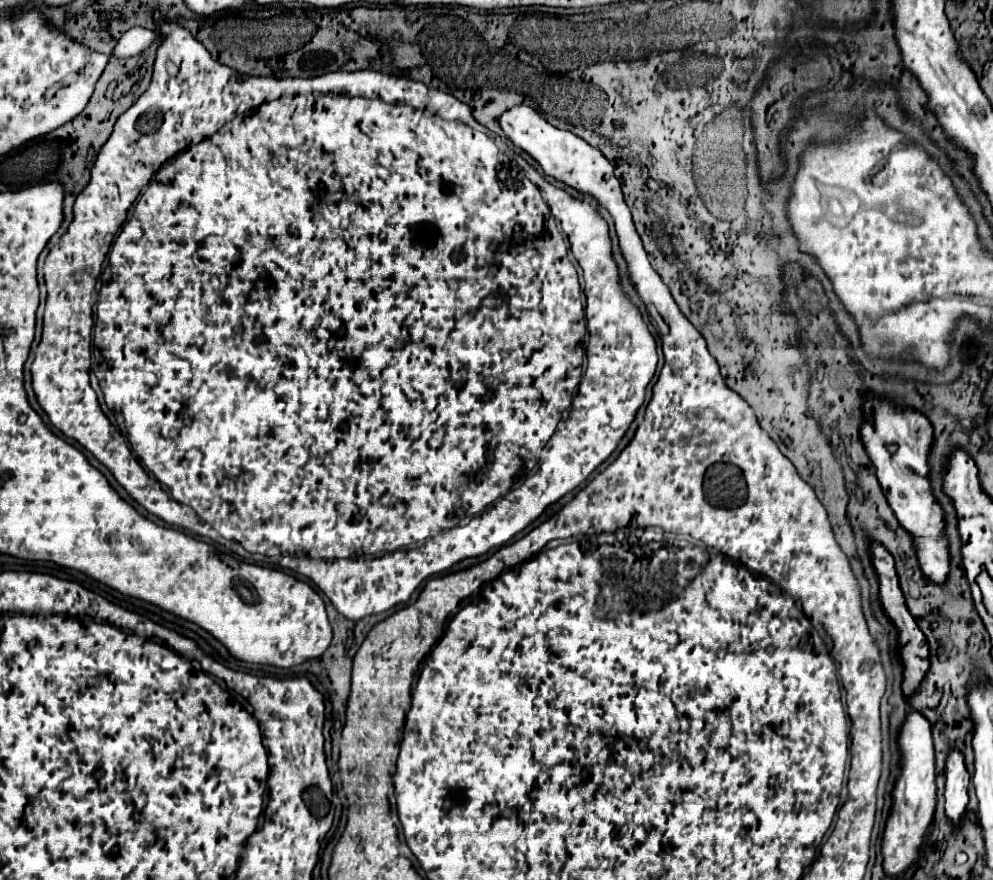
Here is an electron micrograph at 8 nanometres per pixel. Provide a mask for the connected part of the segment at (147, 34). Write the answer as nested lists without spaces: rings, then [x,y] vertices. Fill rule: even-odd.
[[[133,27],[129,29],[117,43],[115,47],[115,55],[117,57],[133,57],[133,55],[139,55],[143,53],[153,41],[155,41],[155,31],[149,31],[149,29],[143,29],[143,27]]]

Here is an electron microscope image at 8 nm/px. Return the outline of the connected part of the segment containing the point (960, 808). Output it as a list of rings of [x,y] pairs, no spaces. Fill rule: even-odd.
[[[955,749],[947,757],[947,769],[945,769],[947,785],[945,785],[945,815],[951,821],[953,827],[959,827],[963,821],[963,815],[967,811],[969,795],[969,773],[963,763],[963,755]]]

